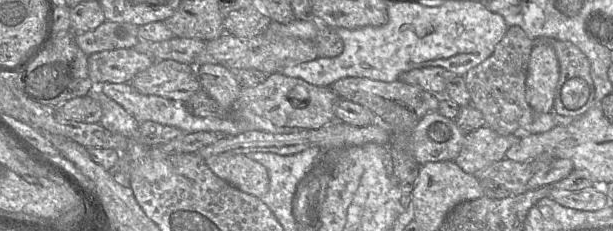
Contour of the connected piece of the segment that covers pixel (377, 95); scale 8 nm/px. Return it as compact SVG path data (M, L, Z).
M347 77L336 81L330 88L340 99L354 102L369 109L381 126L389 132L388 149L393 168L390 180L400 190L401 206L406 210L411 203L412 191L421 168L413 155L412 133L423 117L437 112L440 97L418 86L409 85L399 80L382 82L368 78Z

